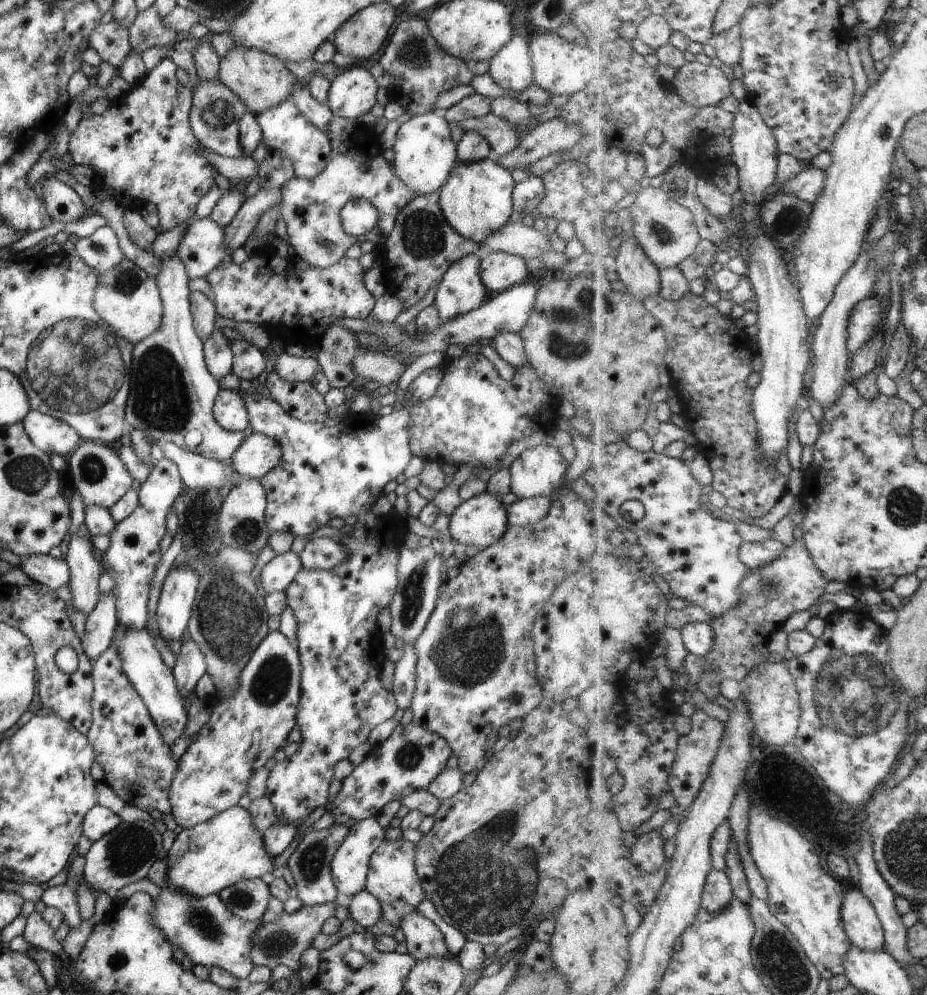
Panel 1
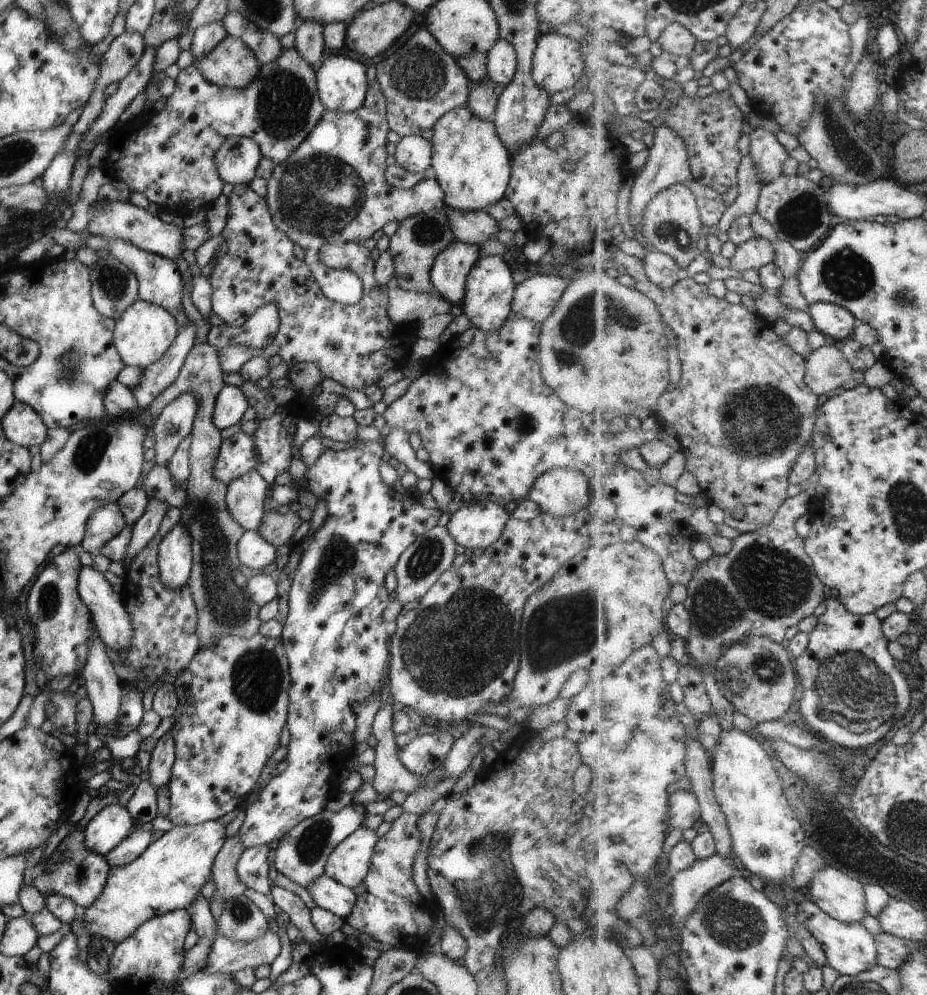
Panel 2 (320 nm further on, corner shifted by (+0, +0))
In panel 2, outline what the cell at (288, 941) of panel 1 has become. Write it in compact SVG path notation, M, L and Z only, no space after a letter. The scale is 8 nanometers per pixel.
M270 927L249 942L230 940L219 934L211 944L205 966L201 968L203 974L223 972L234 975L243 968L254 970L260 965L271 964L280 952L280 941L277 932L271 931Z

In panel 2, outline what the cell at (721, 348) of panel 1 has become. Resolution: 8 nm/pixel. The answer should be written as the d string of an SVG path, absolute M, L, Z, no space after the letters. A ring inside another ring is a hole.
M609 240L609 244L605 248L600 247L591 256L597 263L604 263L610 270L619 278L631 283L632 287L640 292L643 292L646 296L649 296L657 308L660 309L661 315L664 318L664 322L675 333L677 340L677 348L679 359L682 364L682 377L678 385L676 386L676 393L665 394L661 398L661 402L657 407L657 414L654 416L659 420L662 425L663 422L671 424L675 427L676 438L680 442L681 451L687 458L687 470L693 472L699 480L699 491L709 500L709 503L721 508L725 512L725 525L732 527L739 533L753 533L765 526L769 526L775 518L775 514L779 512L779 508L783 506L783 502L789 497L787 496L787 485L789 483L788 476L792 475L793 466L797 463L797 458L801 456L802 450L805 450L807 446L814 444L813 436L815 436L815 422L817 422L817 410L820 408L820 404L823 397L817 395L805 382L807 362L803 356L800 356L797 352L791 349L791 346L785 342L785 339L775 334L773 330L773 324L769 320L762 318L756 311L747 310L743 303L738 305L729 304L725 298L717 298L709 294L709 288L707 285L701 285L699 282L695 282L693 278L681 278L680 282L677 282L673 288L663 289L659 285L654 284L645 273L645 262L641 258L635 258L635 256L629 256L623 252L620 243L615 243ZM743 508L743 518L735 520L733 518L733 510Z

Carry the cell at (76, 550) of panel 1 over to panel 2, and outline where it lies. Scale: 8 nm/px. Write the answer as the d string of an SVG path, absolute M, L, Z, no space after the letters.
M97 632L89 636L89 650L80 671L81 685L93 707L93 720L98 726L111 726L119 716L121 680L115 674Z

